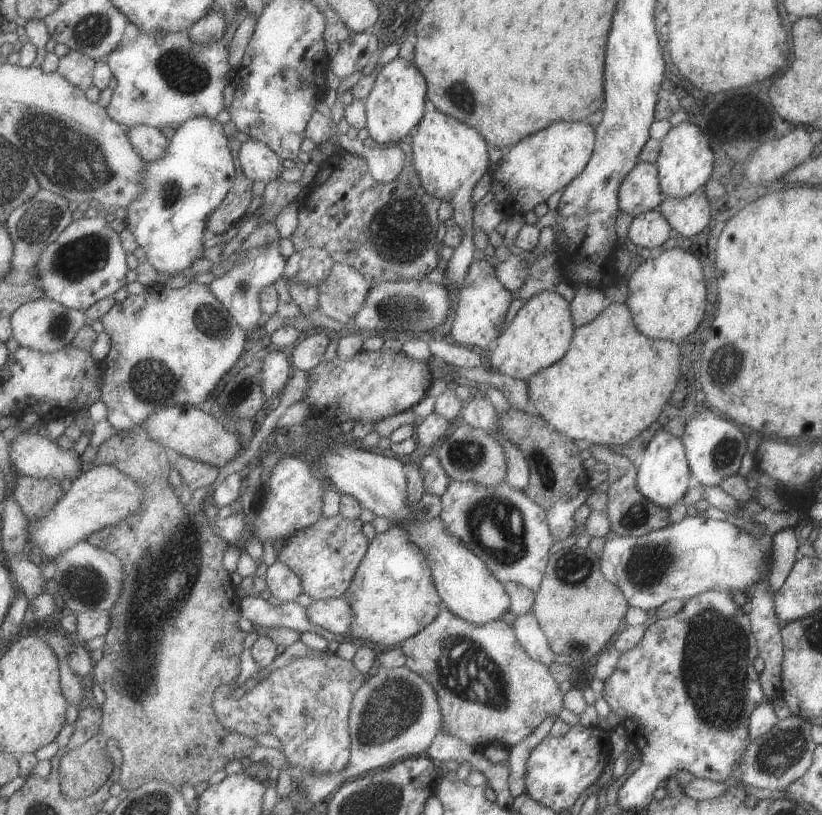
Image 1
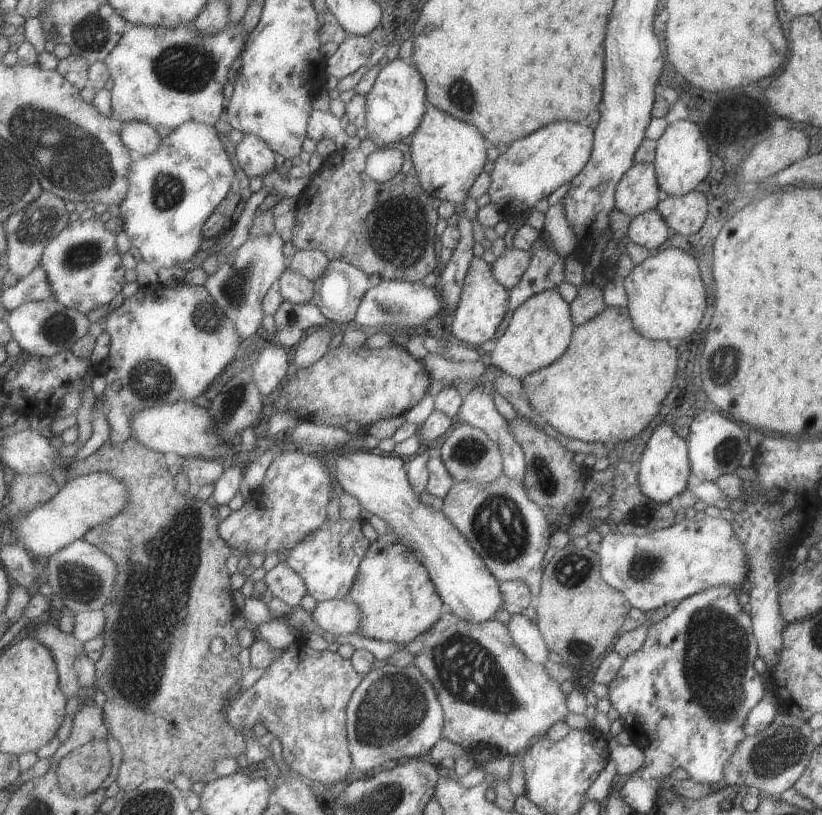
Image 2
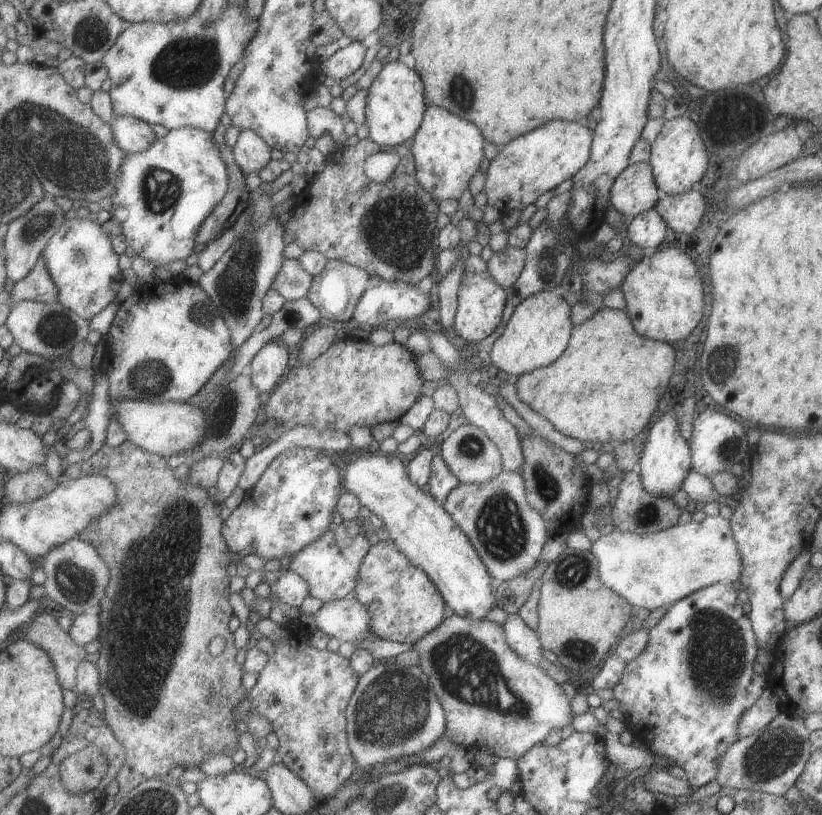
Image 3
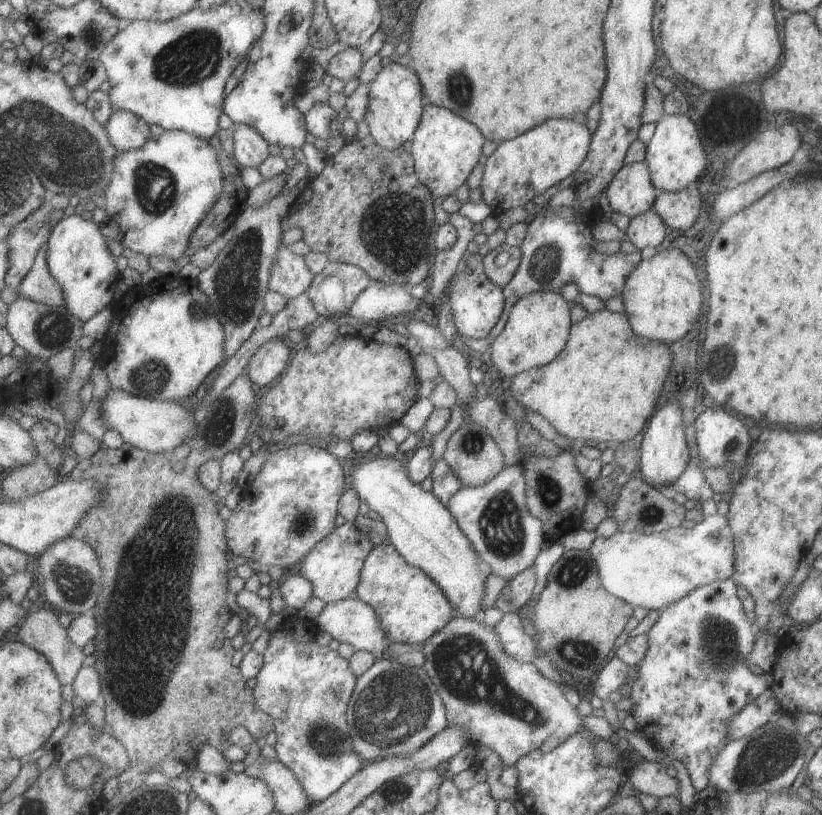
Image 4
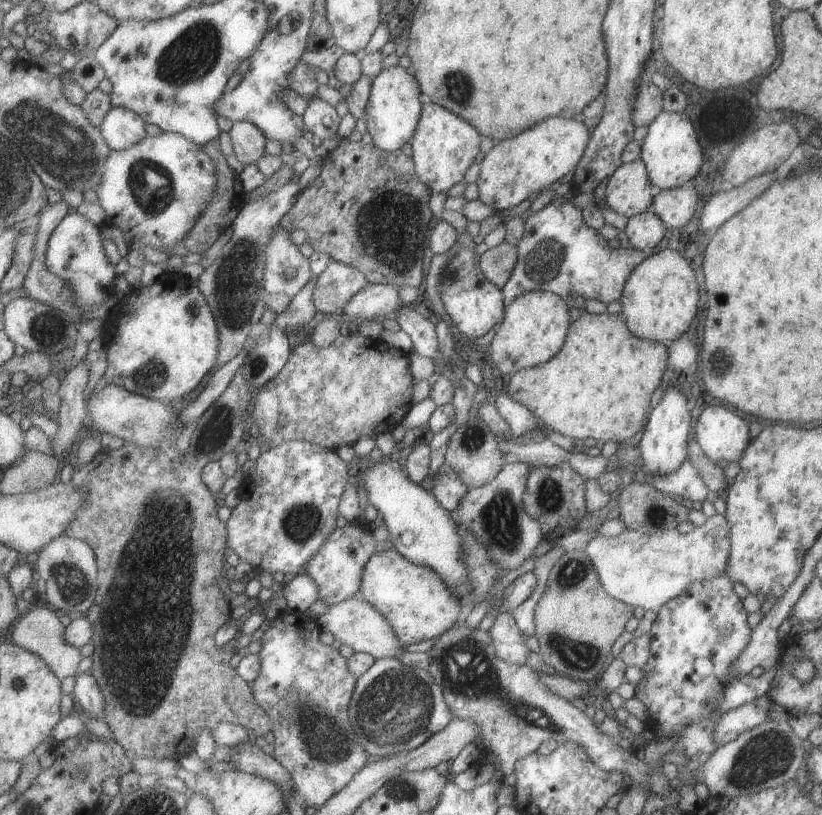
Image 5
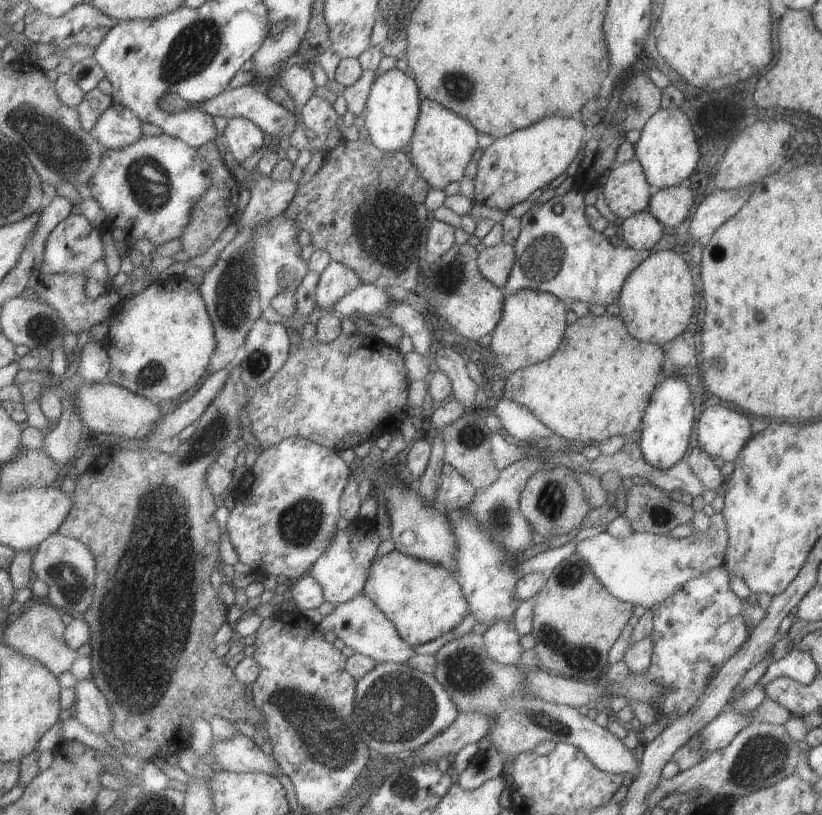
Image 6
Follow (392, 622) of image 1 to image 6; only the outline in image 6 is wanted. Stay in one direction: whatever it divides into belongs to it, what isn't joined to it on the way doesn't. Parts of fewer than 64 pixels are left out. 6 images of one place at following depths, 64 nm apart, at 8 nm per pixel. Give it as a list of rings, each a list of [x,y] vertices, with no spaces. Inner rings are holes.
[[[396,549],[387,555],[377,556],[371,564],[364,594],[385,612],[400,636],[413,647],[423,646],[452,632],[470,613],[470,603],[457,571],[437,562],[413,558]]]

